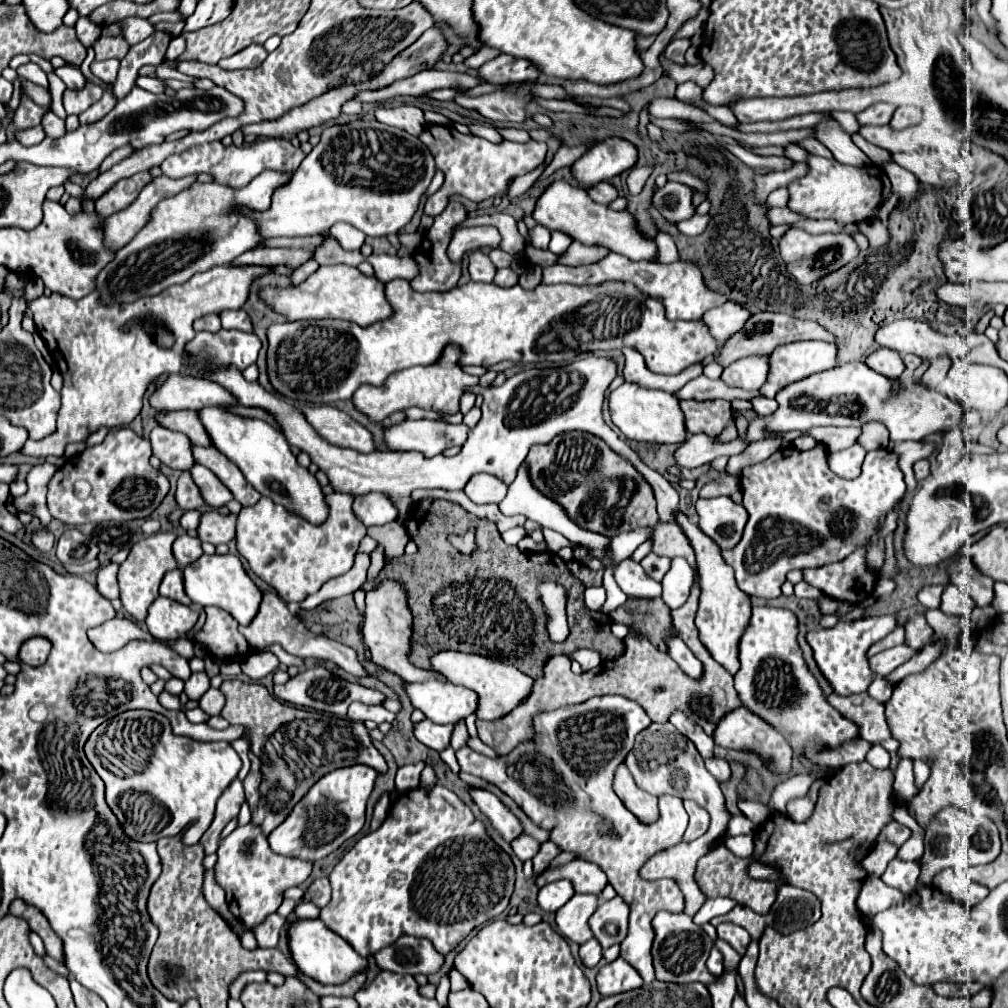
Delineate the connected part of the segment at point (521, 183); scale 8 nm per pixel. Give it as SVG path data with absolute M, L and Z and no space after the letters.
M542 162L540 166L538 166L538 170L534 168L533 171L527 173L524 176L517 177L515 181L511 184L508 198L511 200L515 197L519 197L524 194L535 182L535 180L544 172L544 168L546 168L546 164Z

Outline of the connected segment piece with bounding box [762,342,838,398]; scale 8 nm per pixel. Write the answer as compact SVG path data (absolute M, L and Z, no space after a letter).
M794 342L778 346L778 350L772 352L774 370L770 370L770 378L766 380L766 386L762 386L762 394L766 398L774 398L782 386L834 368L836 352L836 344L830 342Z

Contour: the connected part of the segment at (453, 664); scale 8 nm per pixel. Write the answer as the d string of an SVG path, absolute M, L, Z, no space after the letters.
M442 650L430 658L432 670L440 672L454 684L462 684L478 694L478 708L476 716L480 720L494 720L500 718L502 714L508 714L518 706L524 698L530 696L530 686L534 680L526 674L522 674L518 668L504 664L500 660L488 658L488 656L478 656L478 654L464 654L464 652L454 652L454 650Z

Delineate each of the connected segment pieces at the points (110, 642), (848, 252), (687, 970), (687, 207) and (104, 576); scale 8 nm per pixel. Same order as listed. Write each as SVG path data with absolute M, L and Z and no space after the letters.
M112 618L96 628L90 628L88 638L100 652L114 652L126 646L130 640L158 642L150 632L140 630L132 620L120 620L120 618Z
M786 230L780 238L780 256L788 268L788 272L800 284L814 284L824 276L840 270L858 254L856 242L846 234L808 234L804 230Z
M658 912L652 920L654 928L654 946L652 946L652 956L654 956L654 968L656 968L656 978L662 982L676 982L676 984L690 984L690 982L704 982L710 984L714 982L714 976L706 968L708 952L714 946L712 938L692 922L690 916L686 914L672 914L672 912Z
M666 182L666 186L662 186L652 200L654 208L668 222L682 222L694 214L692 190L680 182Z
M110 562L106 566L102 566L96 574L96 584L98 584L98 592L110 600L120 596L120 588L118 588L118 562Z

